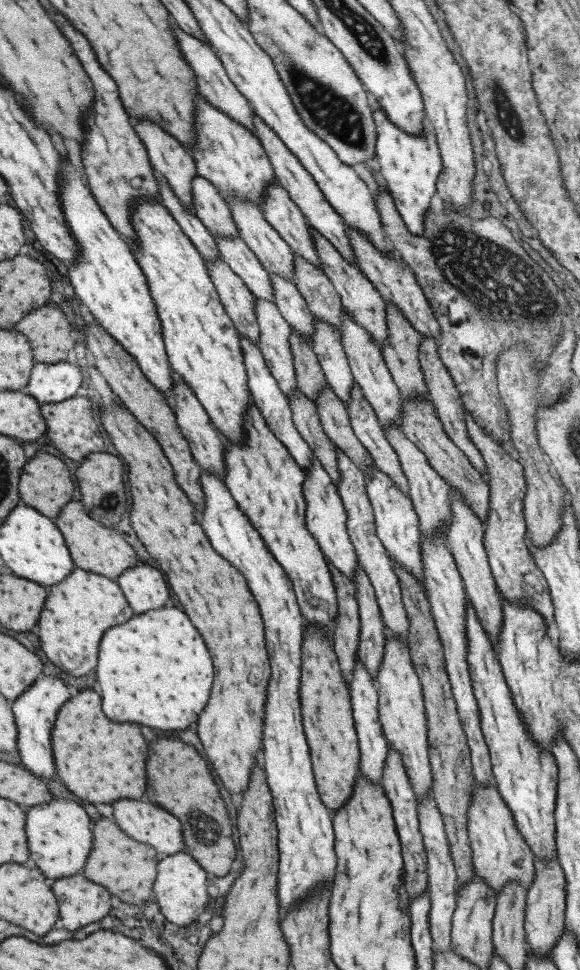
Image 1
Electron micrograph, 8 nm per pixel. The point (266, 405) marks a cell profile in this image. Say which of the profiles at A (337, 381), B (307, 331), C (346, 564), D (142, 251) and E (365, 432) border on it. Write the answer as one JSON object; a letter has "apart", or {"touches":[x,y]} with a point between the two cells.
{"A":"apart","B":"apart","C":{"touches":[308,465]},"D":{"touches":[244,369]},"E":"apart"}

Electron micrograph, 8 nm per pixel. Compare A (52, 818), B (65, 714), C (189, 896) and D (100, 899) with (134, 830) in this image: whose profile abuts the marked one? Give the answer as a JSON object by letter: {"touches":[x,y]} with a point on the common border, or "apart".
{"A":"apart","B":{"touches":[126,798]},"C":{"touches":[174,853]},"D":"apart"}

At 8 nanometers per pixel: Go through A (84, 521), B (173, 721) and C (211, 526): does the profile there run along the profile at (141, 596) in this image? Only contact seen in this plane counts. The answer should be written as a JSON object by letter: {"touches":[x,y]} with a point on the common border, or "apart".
{"A":{"touches":[126,570]},"B":{"touches":[150,609]},"C":"apart"}

